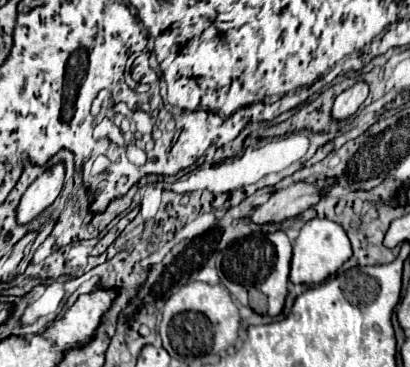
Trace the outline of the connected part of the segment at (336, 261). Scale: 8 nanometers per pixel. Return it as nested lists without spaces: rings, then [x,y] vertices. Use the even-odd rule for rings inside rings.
[[[312,218],[302,226],[300,236],[294,242],[290,280],[294,284],[320,284],[330,274],[334,274],[350,256],[352,256],[352,248],[344,228],[328,218]]]

